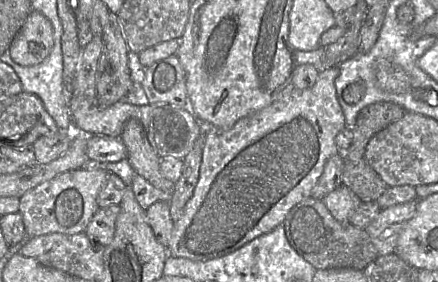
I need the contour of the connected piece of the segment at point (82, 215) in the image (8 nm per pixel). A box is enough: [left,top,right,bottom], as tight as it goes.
[18,164,108,238]

